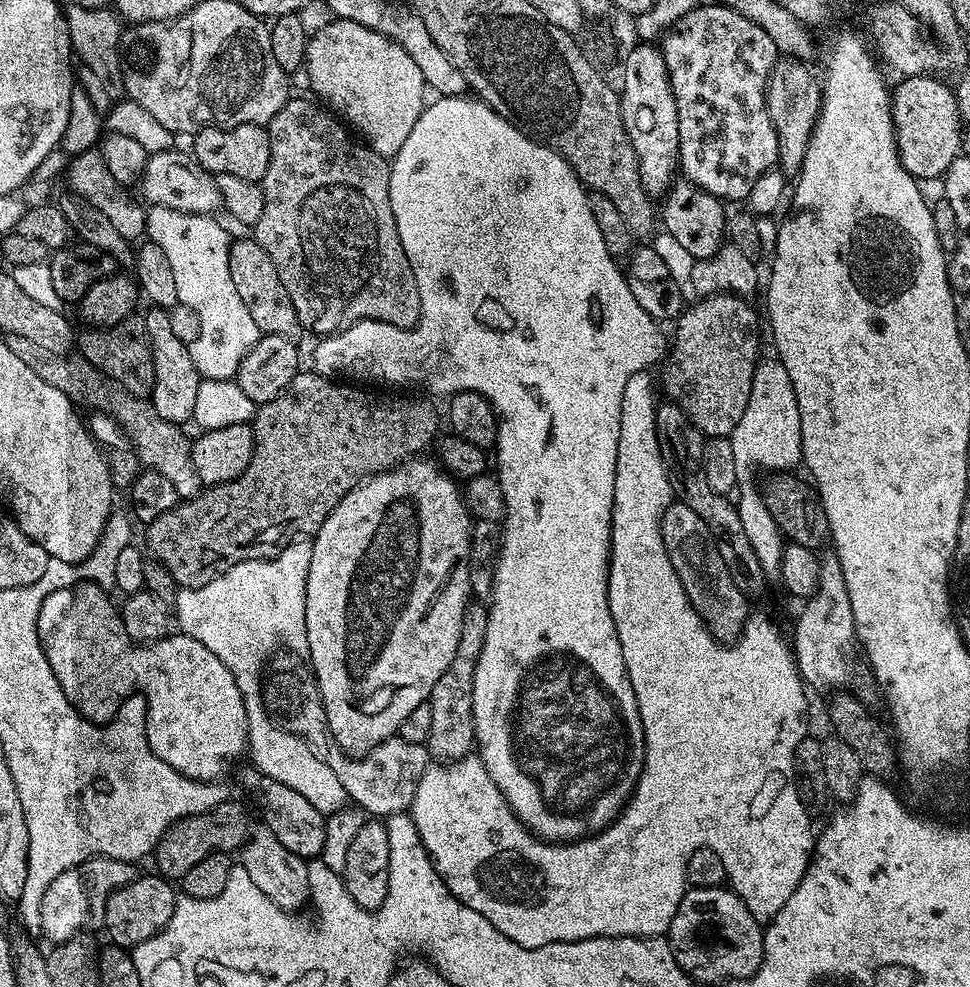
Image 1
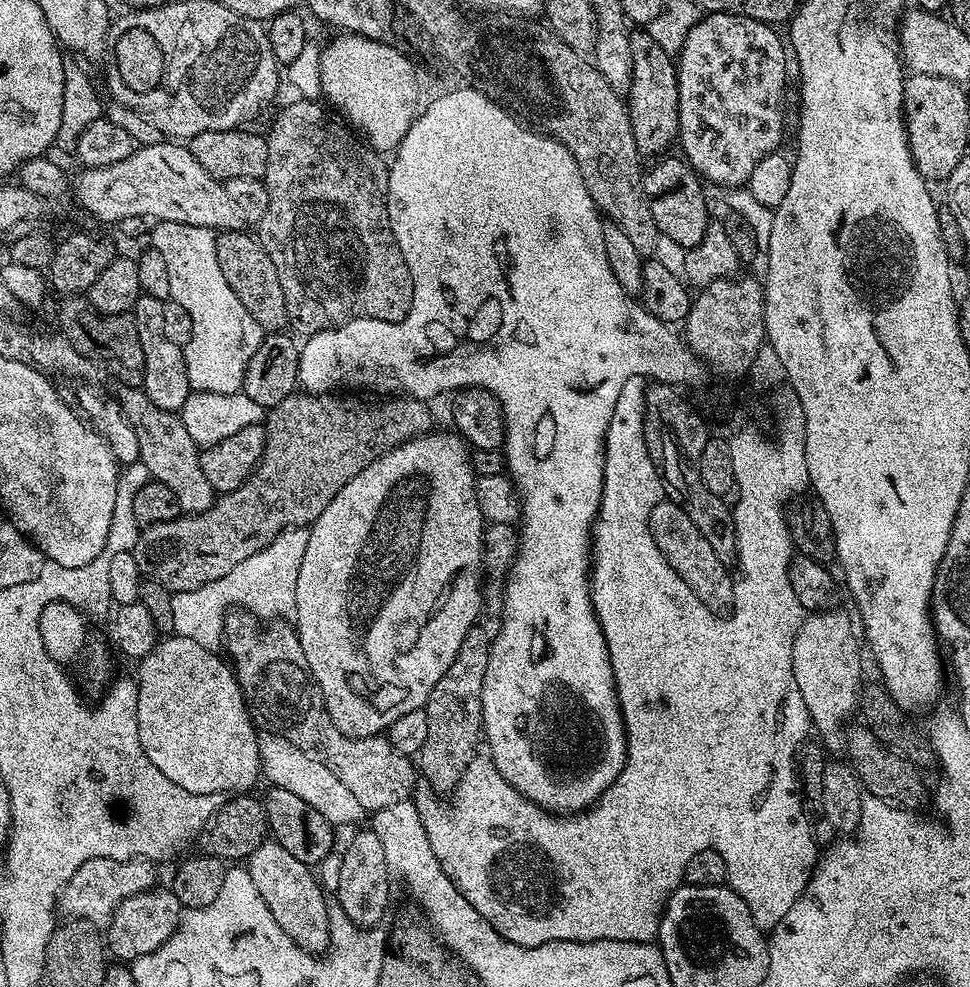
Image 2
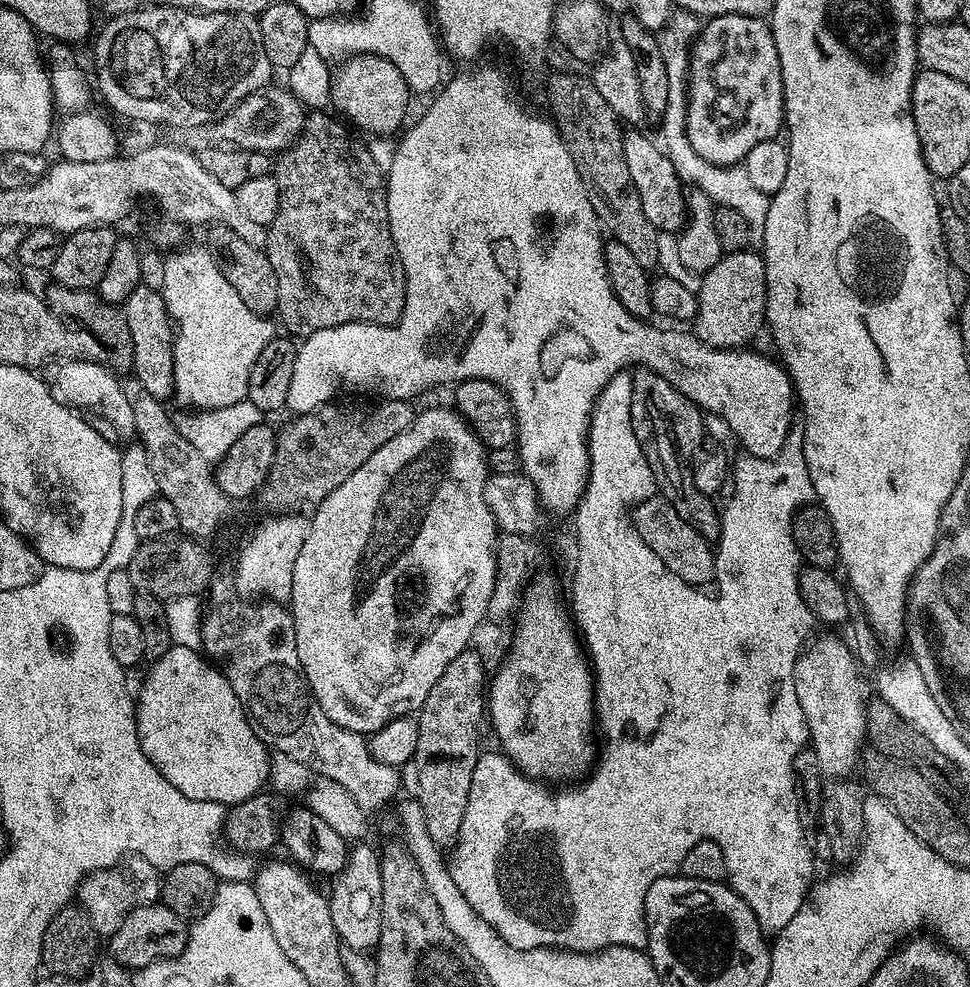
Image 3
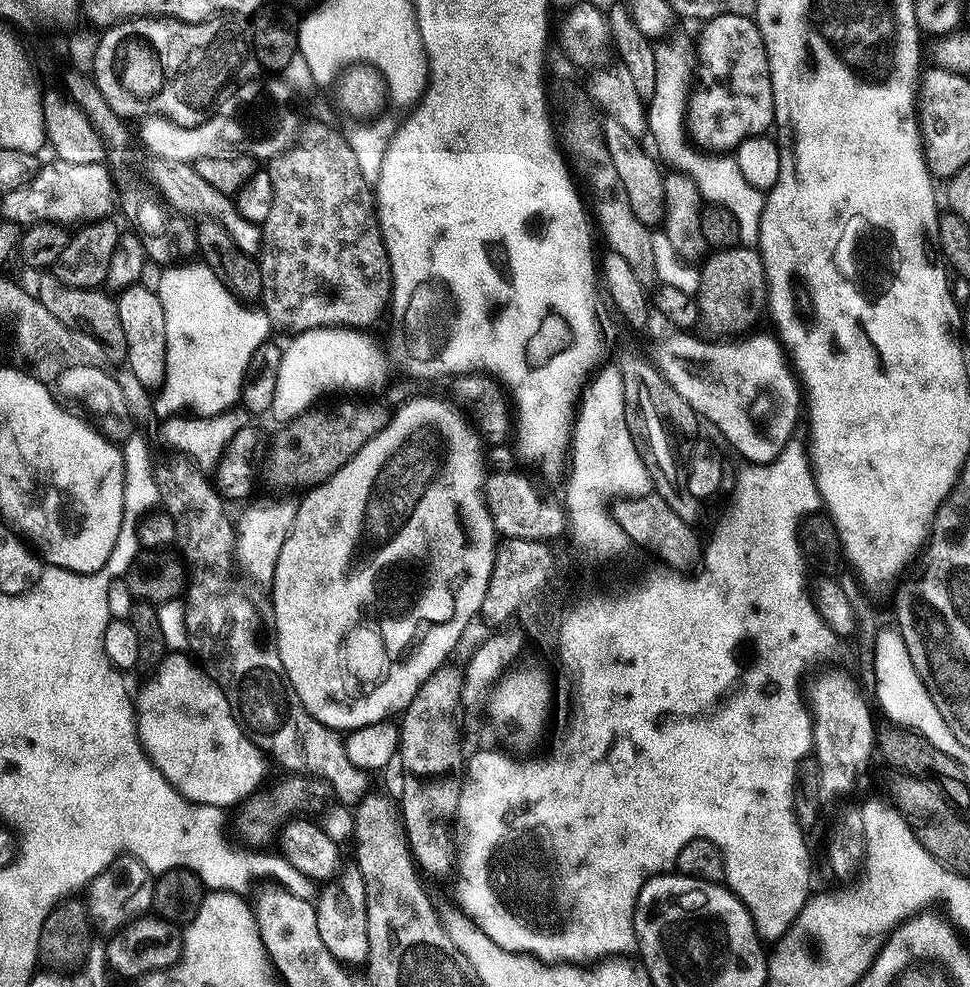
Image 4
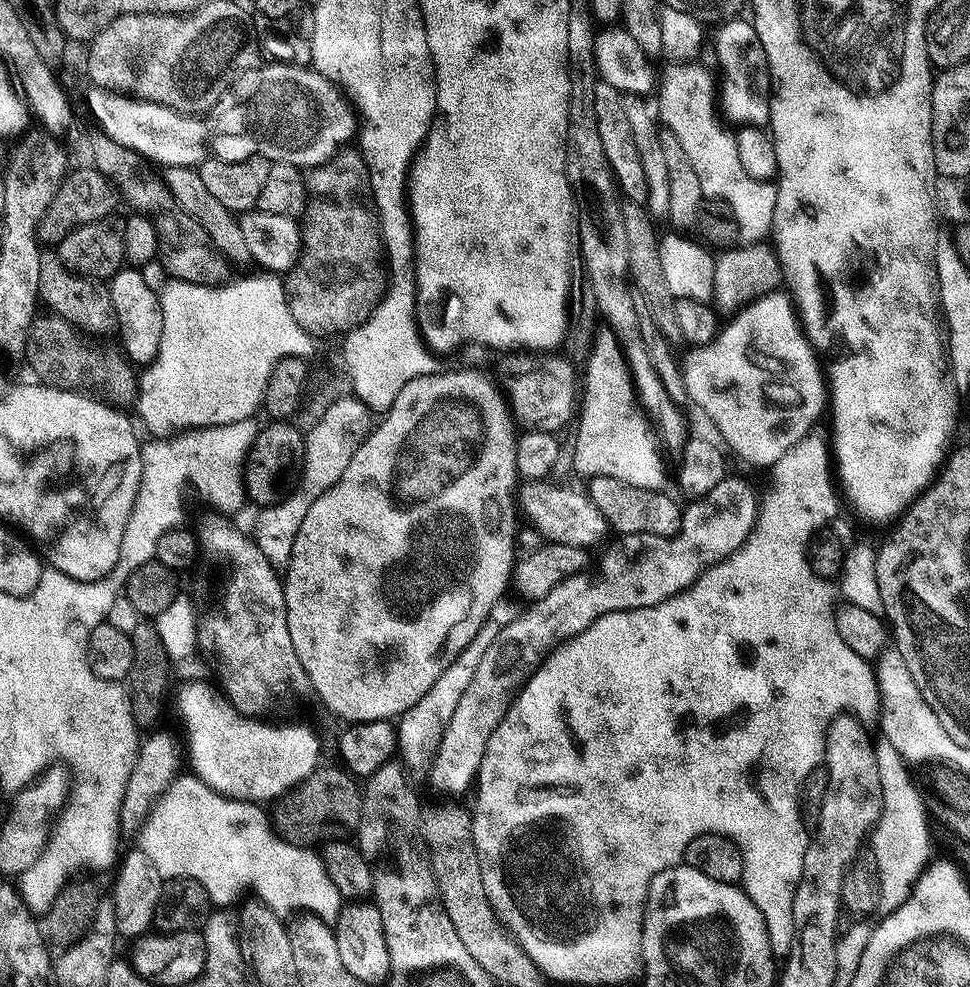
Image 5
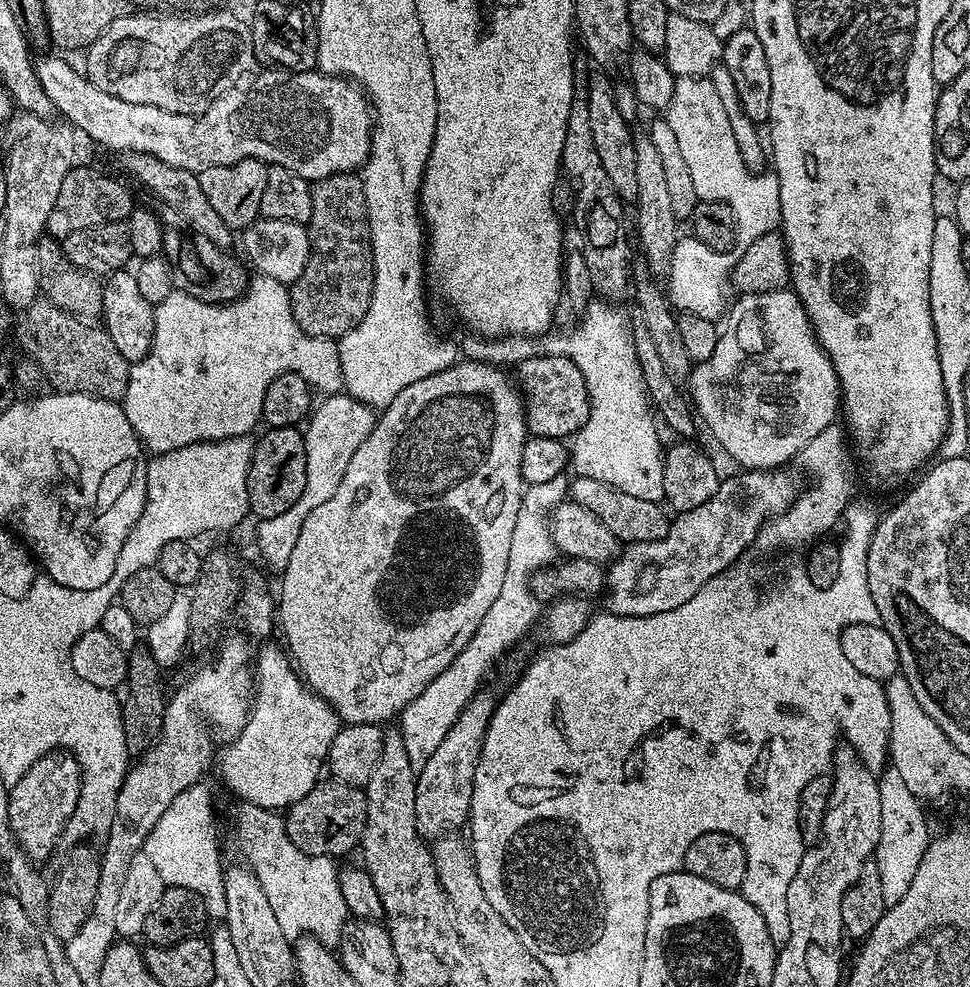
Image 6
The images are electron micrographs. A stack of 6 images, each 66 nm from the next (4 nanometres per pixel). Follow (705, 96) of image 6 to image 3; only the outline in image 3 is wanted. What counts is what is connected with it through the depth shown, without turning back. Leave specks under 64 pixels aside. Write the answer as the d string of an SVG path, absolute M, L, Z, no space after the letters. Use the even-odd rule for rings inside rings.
M668 56L668 60L663 60L667 78L667 96L660 112L662 123L659 124L654 137L652 137L652 143L656 150L661 151L666 158L669 158L670 164L674 166L681 183L692 184L706 194L709 201L714 200L719 207L734 210L742 217L751 233L752 231L759 233L764 227L766 212L769 210L769 195L754 188L743 169L722 168L714 163L706 162L700 155L695 154L694 148L690 146L685 130L689 62L690 60L684 60L684 56Z

